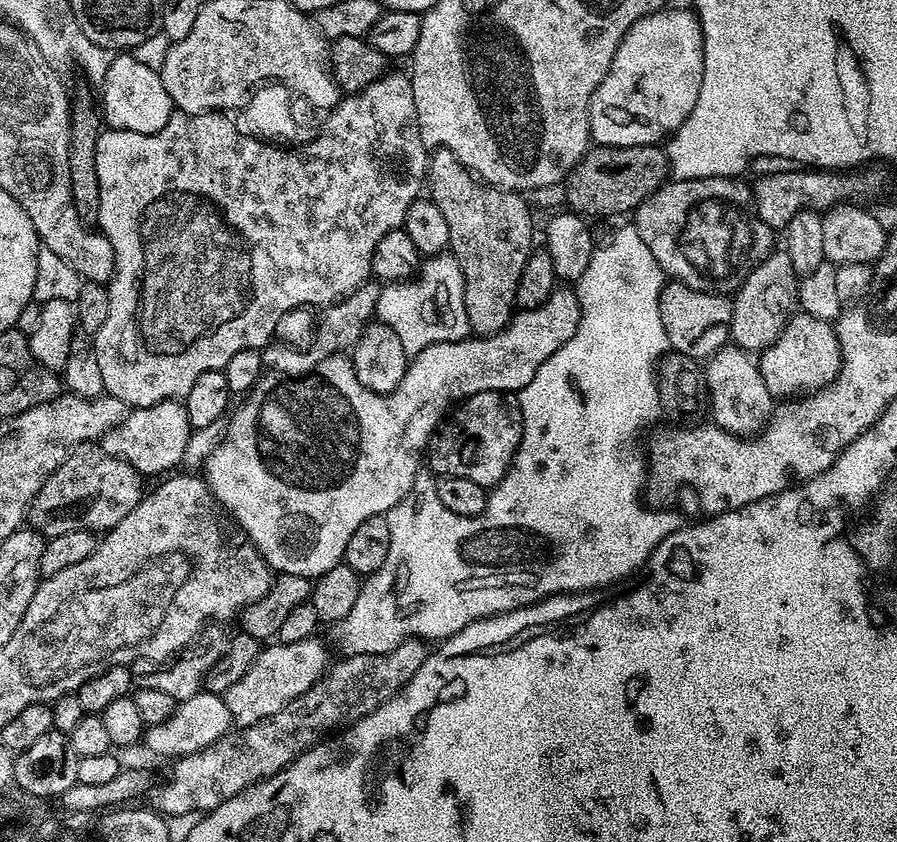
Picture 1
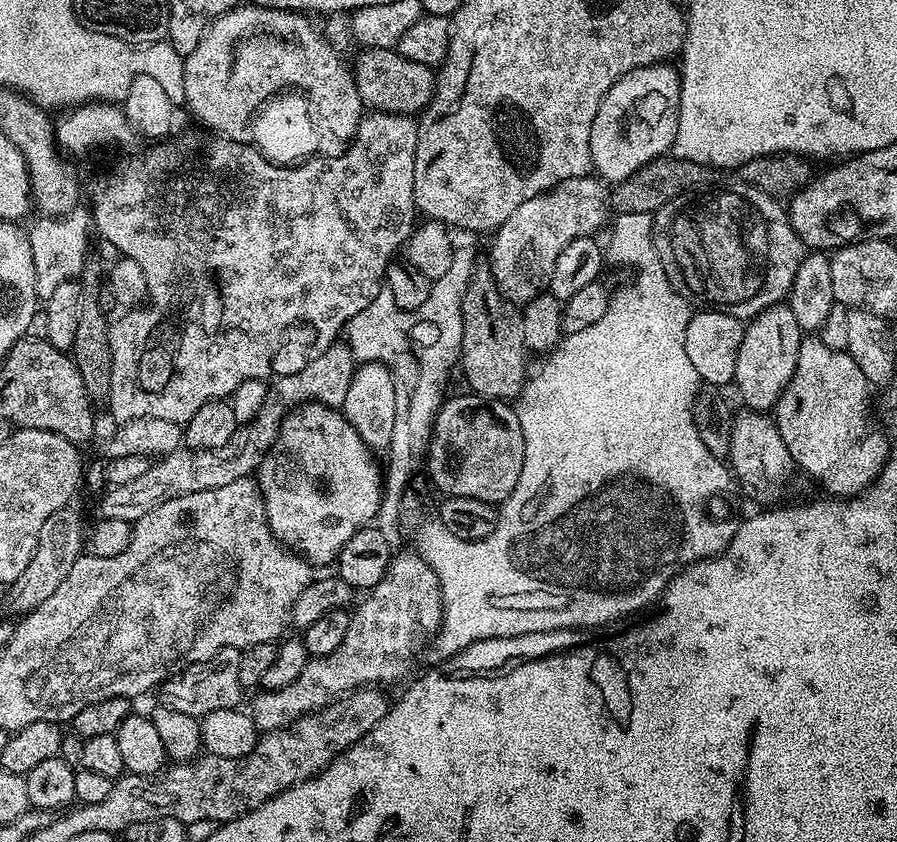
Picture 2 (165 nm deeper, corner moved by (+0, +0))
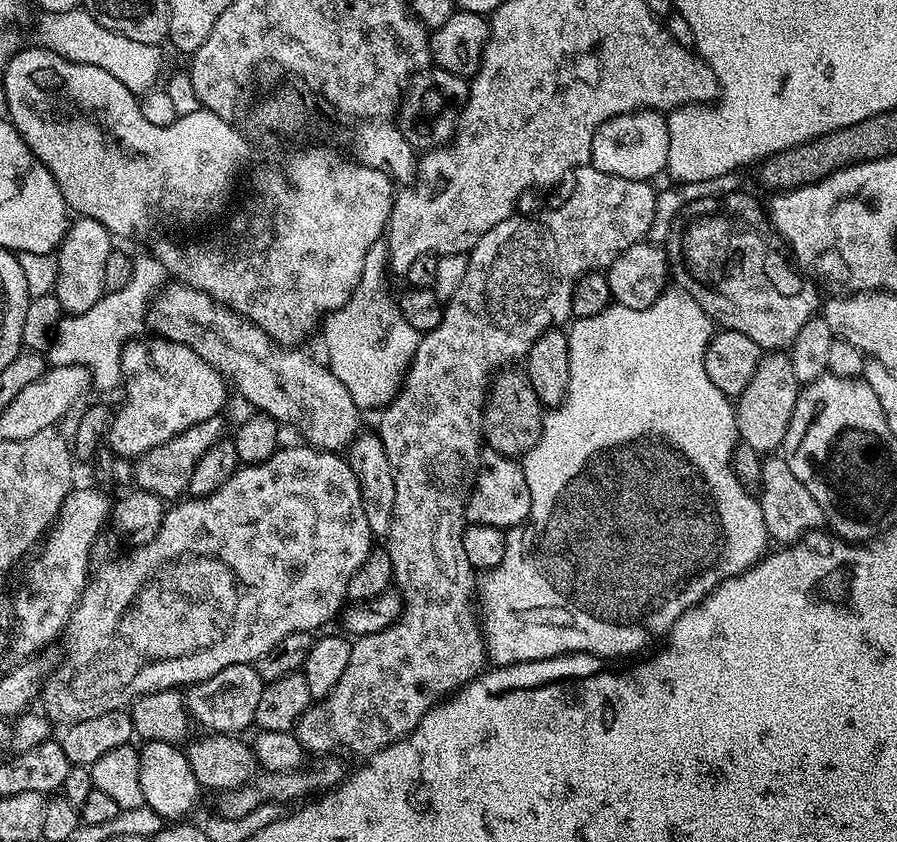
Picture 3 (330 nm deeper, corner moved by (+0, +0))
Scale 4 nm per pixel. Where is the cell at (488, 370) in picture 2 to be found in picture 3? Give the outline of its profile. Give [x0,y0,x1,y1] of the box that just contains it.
[486,370,546,458]

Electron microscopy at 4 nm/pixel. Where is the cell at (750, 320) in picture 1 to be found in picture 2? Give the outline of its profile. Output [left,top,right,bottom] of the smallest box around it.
[734,303,801,412]

